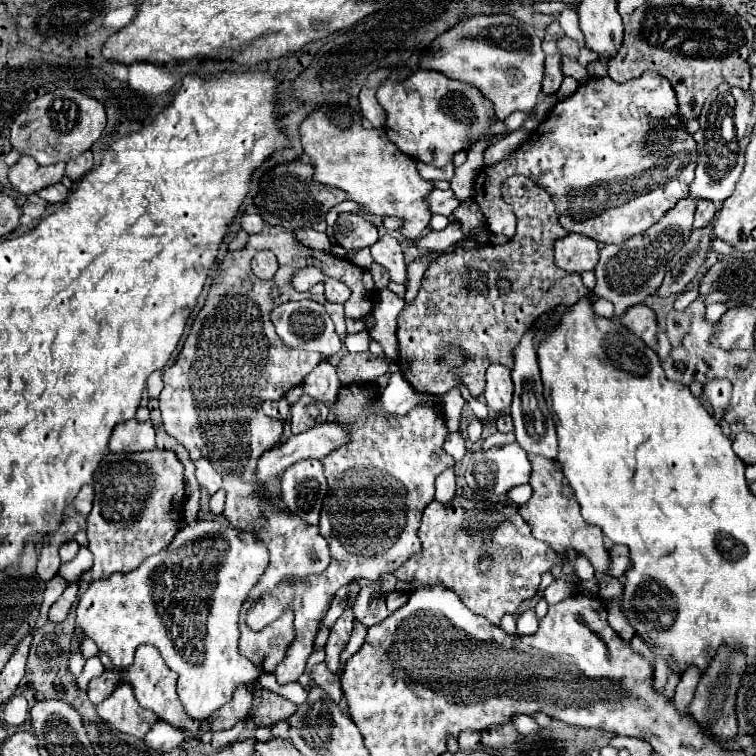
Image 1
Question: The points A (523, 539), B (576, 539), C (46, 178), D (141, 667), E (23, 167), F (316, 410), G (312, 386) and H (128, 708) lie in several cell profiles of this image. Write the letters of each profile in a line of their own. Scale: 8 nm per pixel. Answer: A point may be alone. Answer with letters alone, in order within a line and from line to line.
A
B
C E
D
F
G
H

